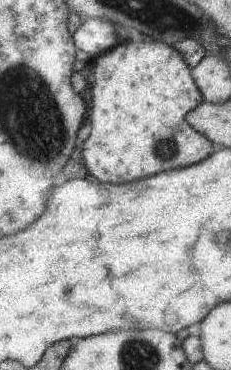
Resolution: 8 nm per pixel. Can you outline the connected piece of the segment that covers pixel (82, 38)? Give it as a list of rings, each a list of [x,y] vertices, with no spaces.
[[[90,17],[73,36],[77,49],[84,51],[89,58],[100,56],[116,47],[120,41],[116,35],[116,25],[106,19]]]

